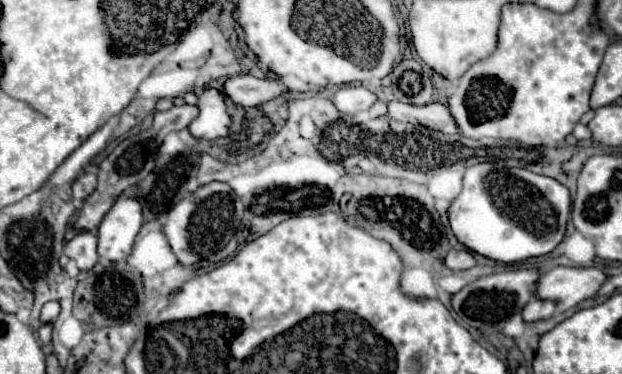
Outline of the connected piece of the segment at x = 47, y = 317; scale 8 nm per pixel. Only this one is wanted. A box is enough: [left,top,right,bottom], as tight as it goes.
[40,301,60,325]

